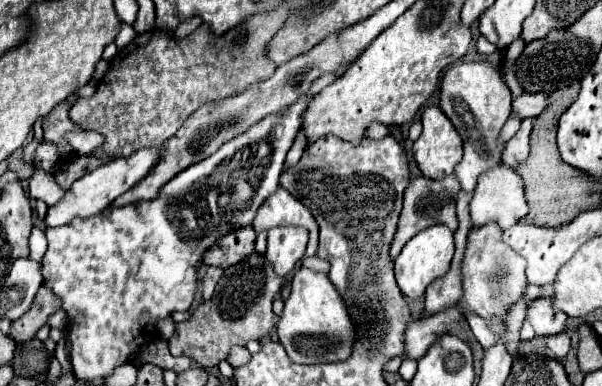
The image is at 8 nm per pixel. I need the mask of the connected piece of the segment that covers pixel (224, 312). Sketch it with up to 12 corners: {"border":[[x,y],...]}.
{"border":[[257,252],[175,324],[173,356],[203,368],[275,328],[283,278]]}

